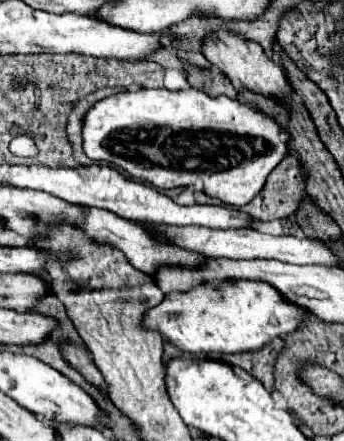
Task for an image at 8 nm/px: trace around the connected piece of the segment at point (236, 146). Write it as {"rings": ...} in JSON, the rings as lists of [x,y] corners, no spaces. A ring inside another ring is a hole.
{"rings":[[[186,88],[170,92],[158,90],[124,90],[96,102],[86,114],[82,124],[82,146],[86,156],[96,162],[114,164],[126,170],[132,178],[152,184],[162,190],[184,188],[202,182],[202,190],[210,198],[218,198],[230,206],[248,204],[264,186],[268,174],[286,158],[290,134],[268,114],[252,104],[240,104],[226,96],[206,96],[204,90]]]}

